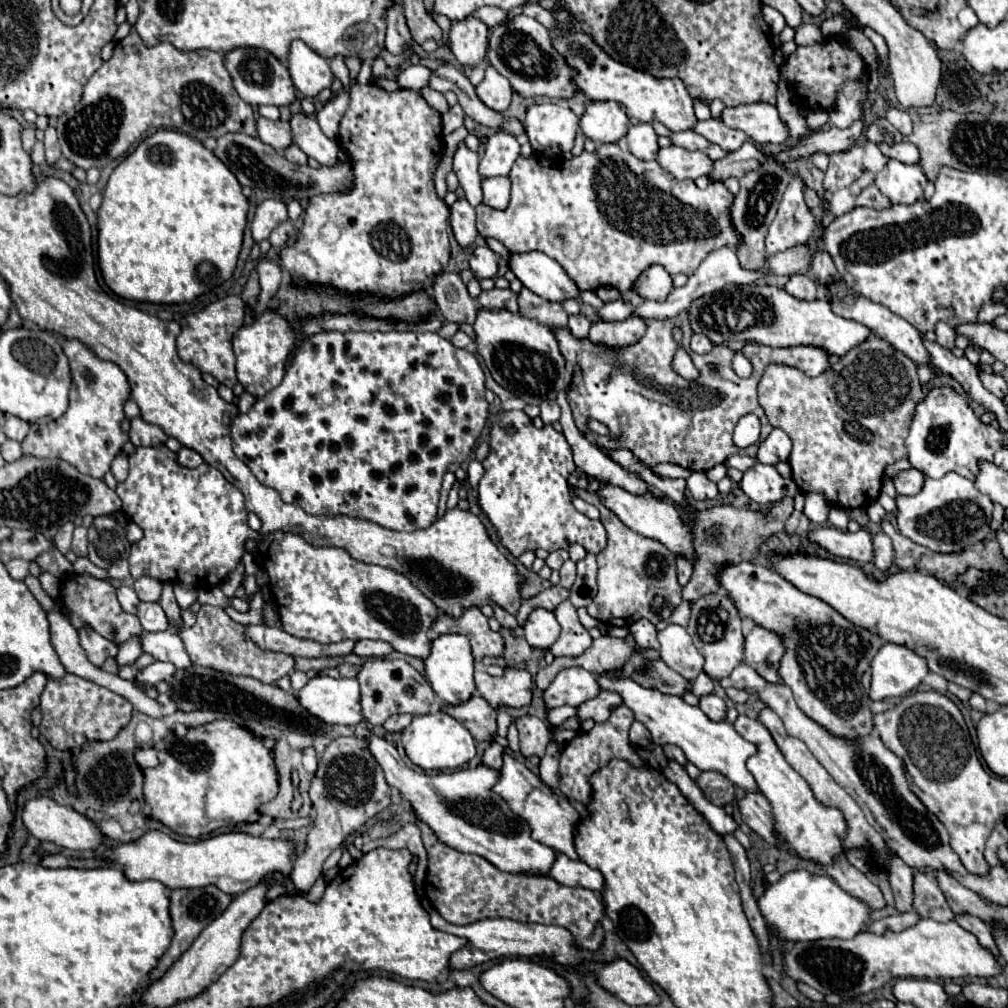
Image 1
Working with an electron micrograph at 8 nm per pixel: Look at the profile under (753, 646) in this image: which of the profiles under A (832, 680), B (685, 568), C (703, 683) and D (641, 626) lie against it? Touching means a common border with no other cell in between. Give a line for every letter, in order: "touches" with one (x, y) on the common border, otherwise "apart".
A: touches (782, 641)
B: apart
C: apart
D: apart

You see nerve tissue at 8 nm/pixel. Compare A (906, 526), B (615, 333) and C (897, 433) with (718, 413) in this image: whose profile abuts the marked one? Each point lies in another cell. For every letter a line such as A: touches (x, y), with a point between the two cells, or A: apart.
A: apart
B: touches (620, 348)
C: touches (787, 366)

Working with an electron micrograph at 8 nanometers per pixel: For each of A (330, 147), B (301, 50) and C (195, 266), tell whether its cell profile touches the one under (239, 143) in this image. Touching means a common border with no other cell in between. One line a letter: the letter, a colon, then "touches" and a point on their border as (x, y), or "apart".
A: touches (330, 166)
B: apart
C: touches (227, 167)

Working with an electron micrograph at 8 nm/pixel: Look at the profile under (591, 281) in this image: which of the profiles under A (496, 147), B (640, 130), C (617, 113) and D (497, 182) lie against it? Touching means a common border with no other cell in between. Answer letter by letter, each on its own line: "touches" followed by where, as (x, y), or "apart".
A: touches (512, 165)
B: touches (638, 157)
C: touches (606, 143)
D: touches (508, 202)

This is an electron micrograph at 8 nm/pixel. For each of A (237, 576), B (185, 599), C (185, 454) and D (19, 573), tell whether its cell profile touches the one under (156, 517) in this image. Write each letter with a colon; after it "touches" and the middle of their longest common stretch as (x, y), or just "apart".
A: touches (230, 573)
B: touches (185, 584)
C: touches (184, 466)
D: apart

